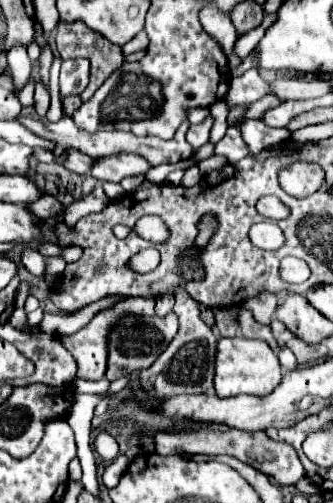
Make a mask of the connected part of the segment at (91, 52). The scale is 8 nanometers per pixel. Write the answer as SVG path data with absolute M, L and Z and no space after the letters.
M73 21L71 25L59 23L55 39L59 39L59 57L77 59L87 57L93 63L93 77L95 77L95 91L103 85L103 81L123 63L121 47L107 41L103 35L95 33L83 21Z

